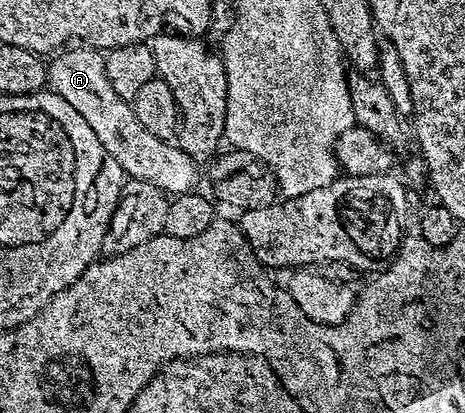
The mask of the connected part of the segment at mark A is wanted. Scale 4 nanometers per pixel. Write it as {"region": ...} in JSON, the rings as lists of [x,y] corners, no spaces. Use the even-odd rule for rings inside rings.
{"region":[[[74,45],[57,52],[48,63],[49,88],[82,115],[84,124],[96,134],[108,157],[122,167],[131,180],[152,183],[169,195],[197,188],[198,163],[177,144],[158,139],[138,122],[129,102],[119,98],[106,77],[105,56],[91,46]]]}

